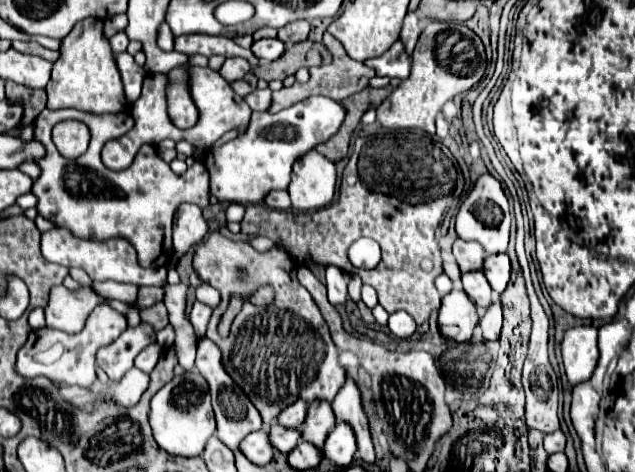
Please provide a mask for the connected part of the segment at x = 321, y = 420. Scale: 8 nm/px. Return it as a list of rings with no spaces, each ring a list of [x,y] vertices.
[[[313,401],[307,409],[307,417],[301,427],[301,439],[321,449],[333,425],[335,425],[335,417],[331,405],[327,401]]]

